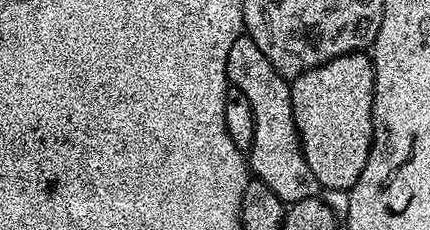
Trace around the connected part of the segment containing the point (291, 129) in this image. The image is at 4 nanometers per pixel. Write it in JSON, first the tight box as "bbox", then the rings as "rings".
{"bbox":[227,36,323,204],"rings":[[[247,36],[231,44],[231,52],[227,52],[227,76],[230,86],[239,88],[239,92],[247,96],[255,116],[255,140],[247,154],[252,177],[267,184],[267,188],[271,188],[271,192],[286,204],[318,197],[323,187],[319,180],[315,180],[315,172],[311,172],[301,151],[301,137],[297,134],[287,79],[273,67],[267,56],[263,56],[263,52],[259,52],[259,44]]]}

